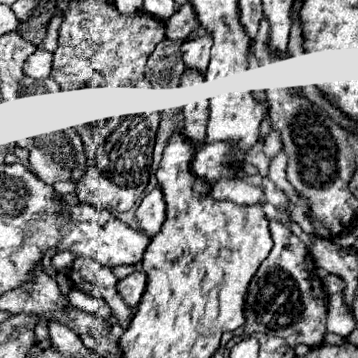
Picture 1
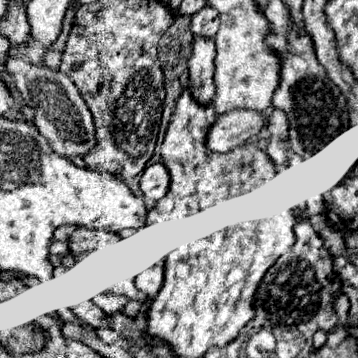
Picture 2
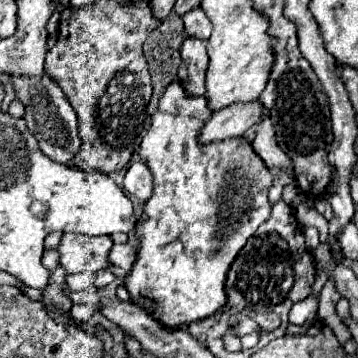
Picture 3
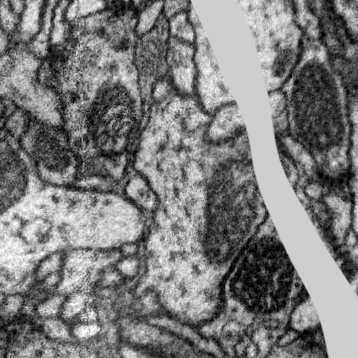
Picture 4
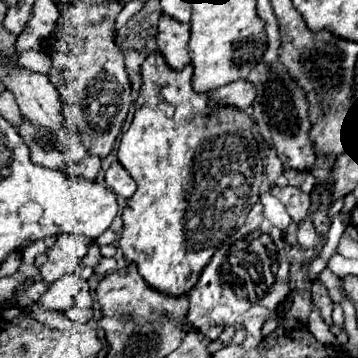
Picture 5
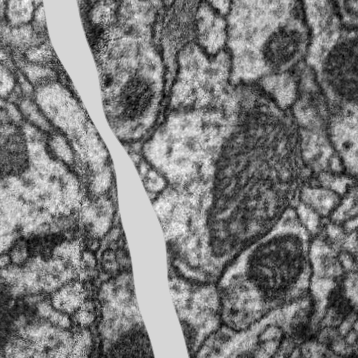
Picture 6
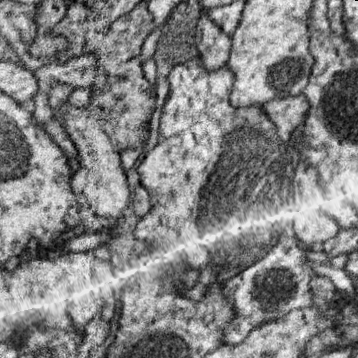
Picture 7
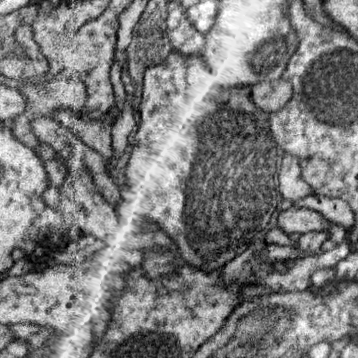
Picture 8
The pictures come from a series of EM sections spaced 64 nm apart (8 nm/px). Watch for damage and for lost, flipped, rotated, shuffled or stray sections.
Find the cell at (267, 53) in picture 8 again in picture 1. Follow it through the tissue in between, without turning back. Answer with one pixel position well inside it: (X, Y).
(235, 115)

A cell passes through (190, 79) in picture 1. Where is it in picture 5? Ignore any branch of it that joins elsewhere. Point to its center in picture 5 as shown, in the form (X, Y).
(174, 39)

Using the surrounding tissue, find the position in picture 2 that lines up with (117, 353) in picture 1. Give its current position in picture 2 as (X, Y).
(135, 345)

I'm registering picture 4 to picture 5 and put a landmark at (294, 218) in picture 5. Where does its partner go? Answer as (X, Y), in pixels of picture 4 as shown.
(337, 221)

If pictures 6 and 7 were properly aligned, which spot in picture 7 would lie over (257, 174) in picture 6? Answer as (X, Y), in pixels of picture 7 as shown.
(245, 207)

